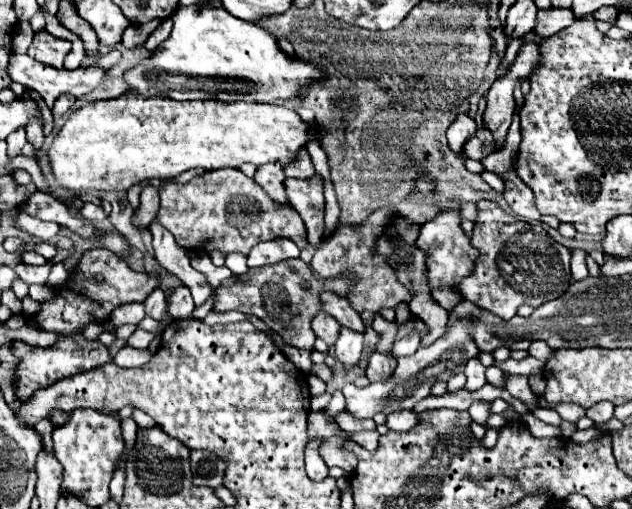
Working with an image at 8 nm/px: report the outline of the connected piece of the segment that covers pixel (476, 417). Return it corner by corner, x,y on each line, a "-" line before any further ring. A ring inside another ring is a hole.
474,401
472,409
468,409
474,423
486,423
490,417
490,401

